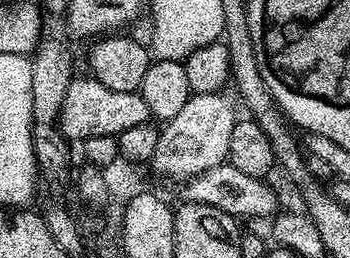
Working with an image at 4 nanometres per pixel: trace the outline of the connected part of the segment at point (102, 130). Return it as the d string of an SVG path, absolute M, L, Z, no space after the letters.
M86 77L74 78L63 98L60 116L61 134L69 141L84 141L91 137L103 137L121 135L127 129L146 126L151 116L147 109L147 101L143 101L140 93L115 93L115 89L107 89L107 85L100 83L98 79Z

